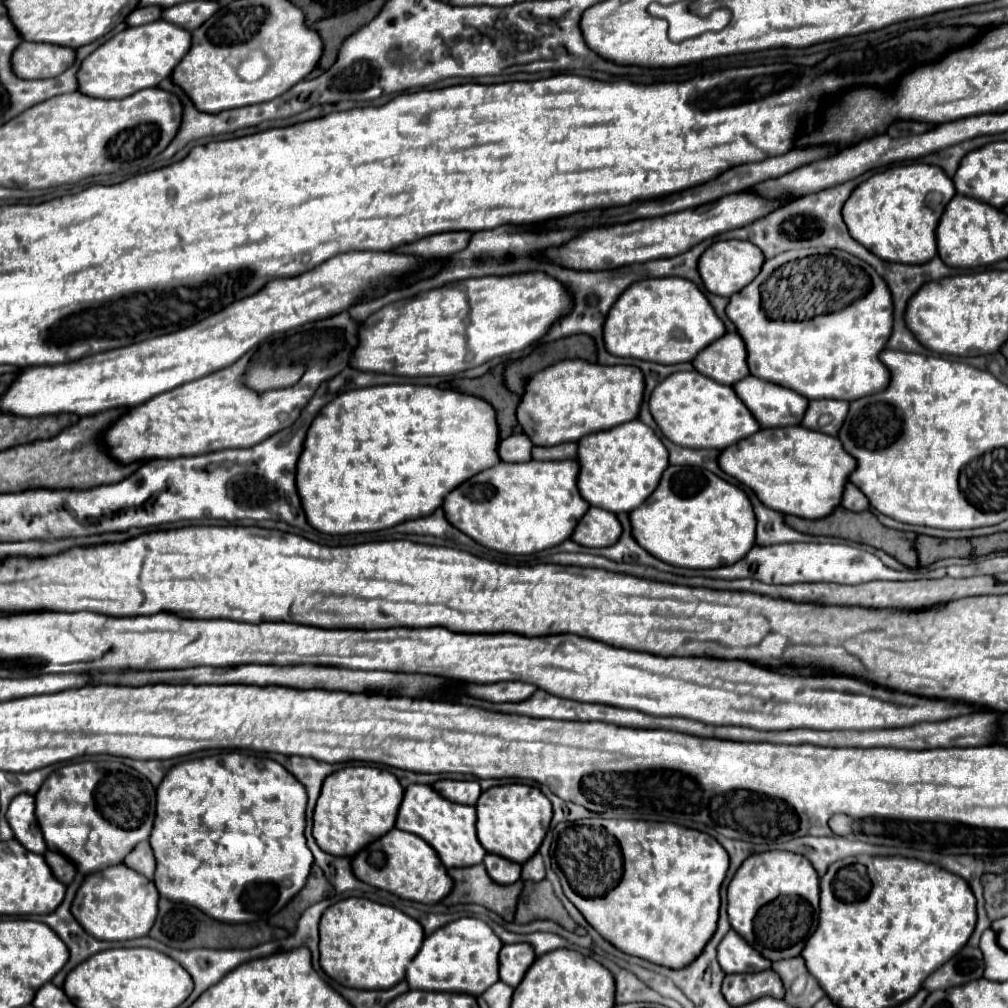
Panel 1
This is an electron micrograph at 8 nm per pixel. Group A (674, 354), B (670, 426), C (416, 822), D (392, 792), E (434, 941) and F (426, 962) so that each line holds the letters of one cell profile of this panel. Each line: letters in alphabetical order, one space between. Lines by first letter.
A
B
C
D
E F

